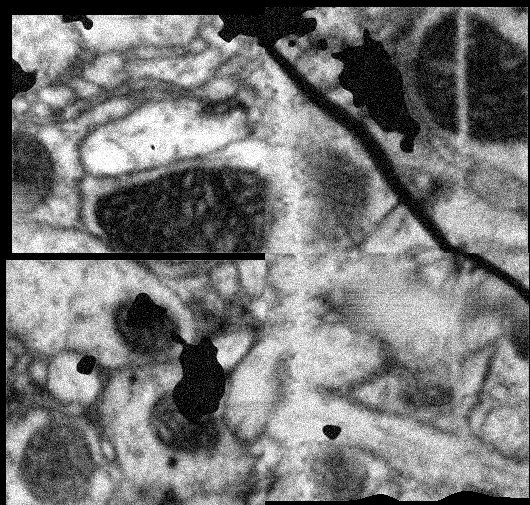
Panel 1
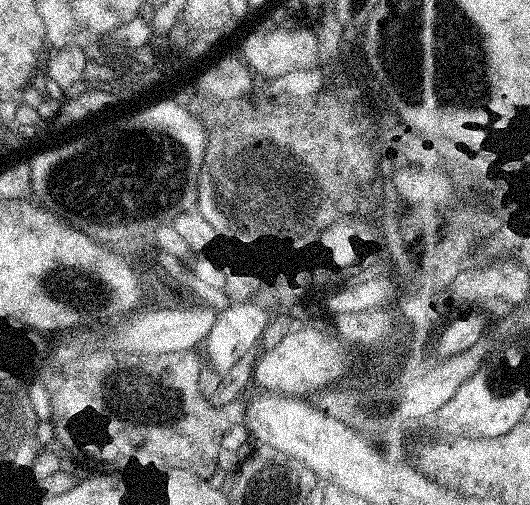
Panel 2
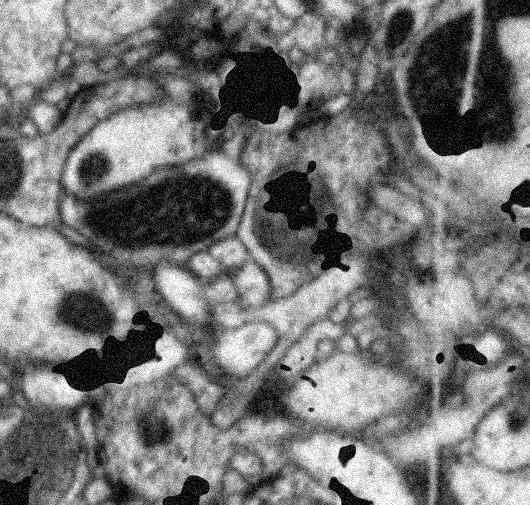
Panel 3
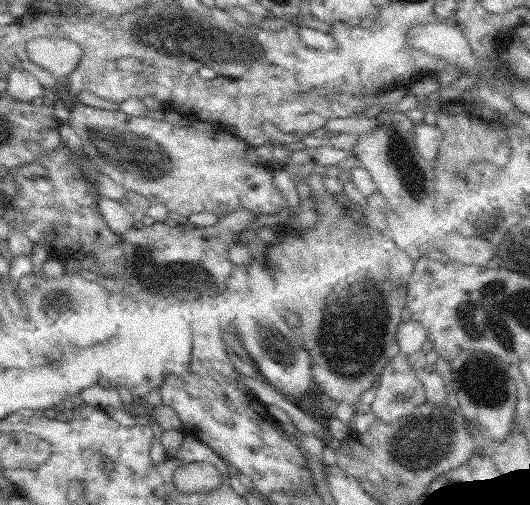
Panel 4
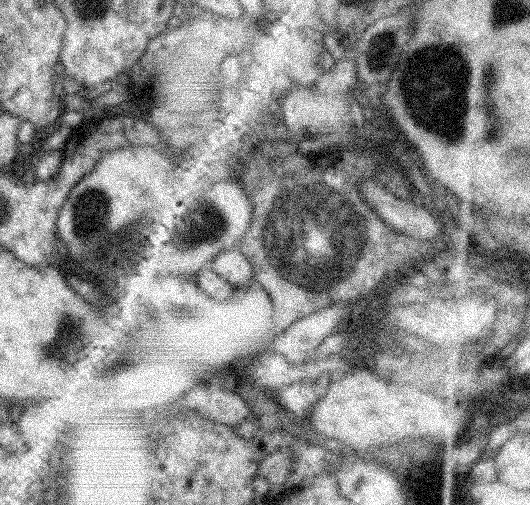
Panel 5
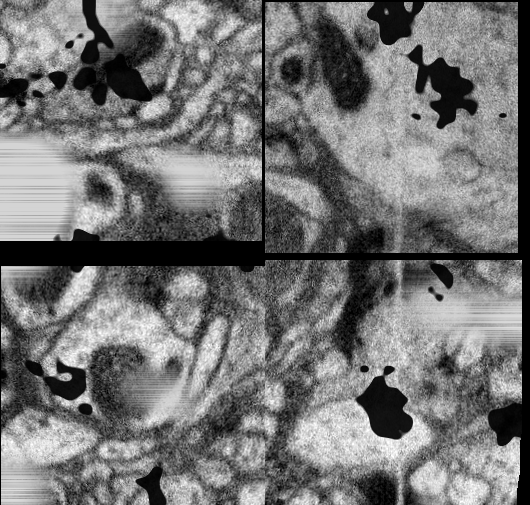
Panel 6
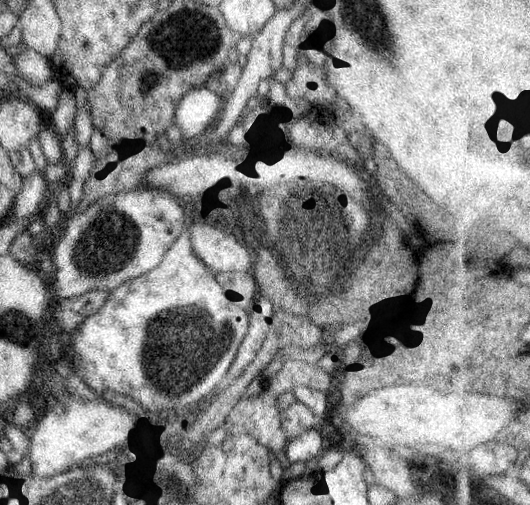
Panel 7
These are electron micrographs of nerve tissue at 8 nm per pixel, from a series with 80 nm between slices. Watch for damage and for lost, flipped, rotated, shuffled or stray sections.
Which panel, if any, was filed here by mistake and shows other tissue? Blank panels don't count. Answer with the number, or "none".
4

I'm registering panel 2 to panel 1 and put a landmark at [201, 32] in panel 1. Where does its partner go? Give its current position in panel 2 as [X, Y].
[139, 15]

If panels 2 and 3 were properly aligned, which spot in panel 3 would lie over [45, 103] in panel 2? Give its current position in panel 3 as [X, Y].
[60, 98]

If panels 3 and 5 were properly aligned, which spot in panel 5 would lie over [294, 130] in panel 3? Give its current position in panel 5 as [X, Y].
[304, 153]

